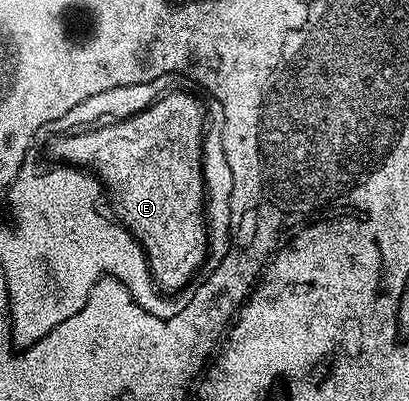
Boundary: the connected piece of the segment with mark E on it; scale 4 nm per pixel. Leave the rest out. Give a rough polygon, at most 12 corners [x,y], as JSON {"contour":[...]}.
{"contour":[[197,97],[60,135],[162,285],[208,256]]}

